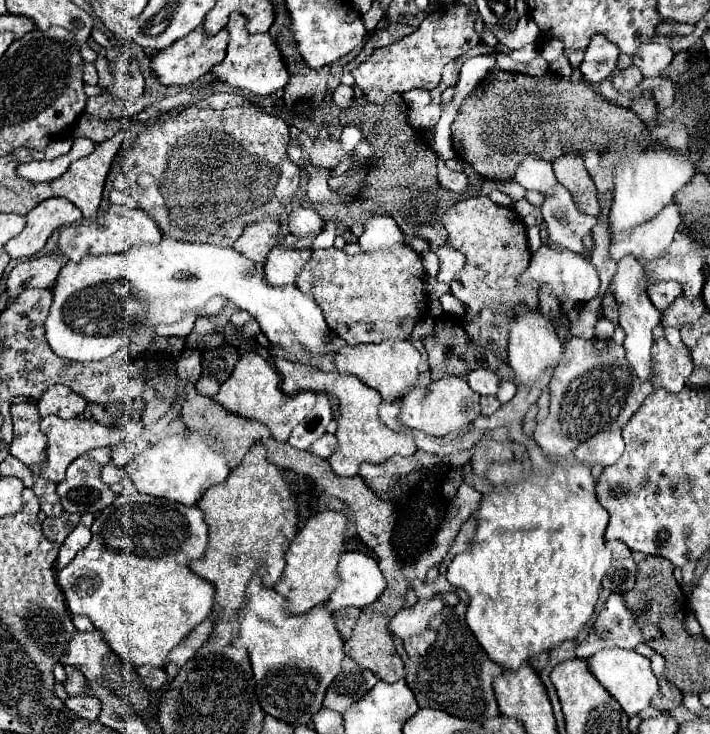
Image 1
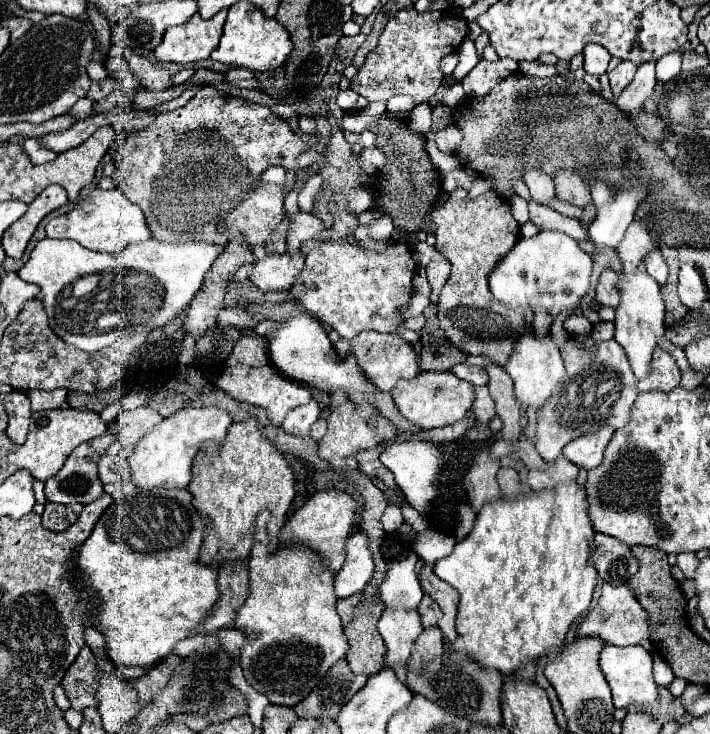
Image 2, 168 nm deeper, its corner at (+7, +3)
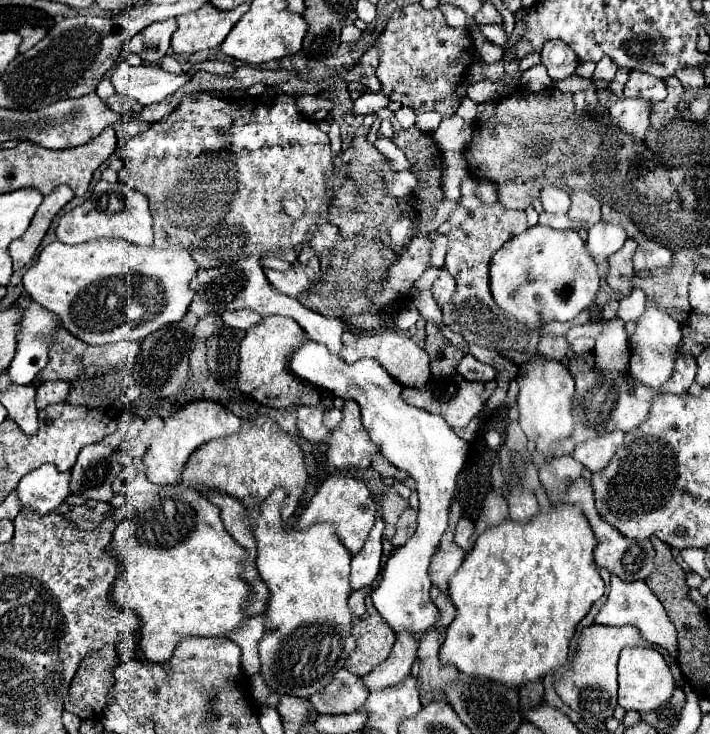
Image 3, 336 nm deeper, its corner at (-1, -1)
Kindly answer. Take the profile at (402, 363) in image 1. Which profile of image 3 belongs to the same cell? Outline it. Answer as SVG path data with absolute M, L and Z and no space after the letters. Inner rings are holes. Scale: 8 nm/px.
M386 329L386 331L374 331L374 333L362 333L358 335L356 343L350 347L342 347L340 351L342 359L348 363L354 363L358 359L370 357L374 361L378 361L390 375L392 379L400 381L400 385L404 387L424 387L430 379L430 367L428 367L428 353L406 333L402 331L394 331L394 329Z

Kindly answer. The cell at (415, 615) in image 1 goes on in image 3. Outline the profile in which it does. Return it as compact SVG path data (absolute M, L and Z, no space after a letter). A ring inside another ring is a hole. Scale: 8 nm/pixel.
M406 631L396 633L396 643L388 659L362 677L364 687L368 691L376 691L376 689L386 689L404 681L410 675L410 667L416 659L416 651L418 651L418 643L410 633Z

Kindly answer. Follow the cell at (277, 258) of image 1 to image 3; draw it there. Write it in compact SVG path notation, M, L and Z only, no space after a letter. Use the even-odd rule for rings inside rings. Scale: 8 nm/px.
M312 259L306 265L294 263L288 271L266 269L264 273L276 291L298 297L300 293L308 291L320 279L320 263L318 259Z

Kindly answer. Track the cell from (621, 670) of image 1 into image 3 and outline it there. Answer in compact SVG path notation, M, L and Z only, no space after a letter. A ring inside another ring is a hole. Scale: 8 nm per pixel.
M626 647L620 653L618 661L618 705L626 711L654 711L660 705L668 703L674 691L674 677L662 653L654 647Z

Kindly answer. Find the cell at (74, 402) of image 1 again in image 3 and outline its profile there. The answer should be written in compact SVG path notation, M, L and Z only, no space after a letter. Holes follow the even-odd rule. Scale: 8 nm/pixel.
M46 381L38 385L36 391L36 407L44 409L52 403L64 403L68 397L70 385L66 381Z

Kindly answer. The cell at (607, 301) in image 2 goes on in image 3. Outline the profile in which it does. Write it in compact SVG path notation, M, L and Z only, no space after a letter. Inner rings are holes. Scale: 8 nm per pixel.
M626 239L626 243L622 245L620 251L616 251L610 259L608 259L608 285L616 291L616 293L622 293L622 295L630 295L632 291L632 275L634 275L634 269L632 269L632 257L634 257L634 251L636 251L636 241L634 239Z

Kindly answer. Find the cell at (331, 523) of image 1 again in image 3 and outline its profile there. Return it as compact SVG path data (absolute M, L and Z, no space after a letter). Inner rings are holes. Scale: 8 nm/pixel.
M340 471L330 475L318 487L318 491L314 493L314 497L310 499L308 507L304 509L304 513L300 515L300 519L296 521L294 527L296 529L308 529L310 525L326 523L326 521L336 527L340 541L348 547L348 551L352 555L356 555L362 549L362 545L364 545L364 541L366 541L374 521L376 521L376 503L374 503L372 495L370 495L370 491L362 479L356 479L350 473L342 475Z

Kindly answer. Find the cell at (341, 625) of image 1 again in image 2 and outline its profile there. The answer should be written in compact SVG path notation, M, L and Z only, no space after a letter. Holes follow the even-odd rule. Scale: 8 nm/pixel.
M352 595L352 597L344 599L344 601L338 599L338 615L342 619L342 625L348 625L352 621L352 611L358 605L358 601L360 601L360 595Z

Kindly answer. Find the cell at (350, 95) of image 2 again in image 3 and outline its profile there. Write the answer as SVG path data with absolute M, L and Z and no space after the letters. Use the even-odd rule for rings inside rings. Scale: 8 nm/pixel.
M362 93L356 101L354 101L354 113L356 115L368 115L368 113L376 113L384 107L388 107L390 99L384 93Z

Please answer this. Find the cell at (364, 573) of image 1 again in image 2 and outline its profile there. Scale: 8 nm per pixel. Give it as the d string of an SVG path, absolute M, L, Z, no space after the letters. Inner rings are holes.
M356 533L346 541L346 561L340 573L334 577L334 595L346 599L354 593L364 591L374 573L372 553L364 533Z

